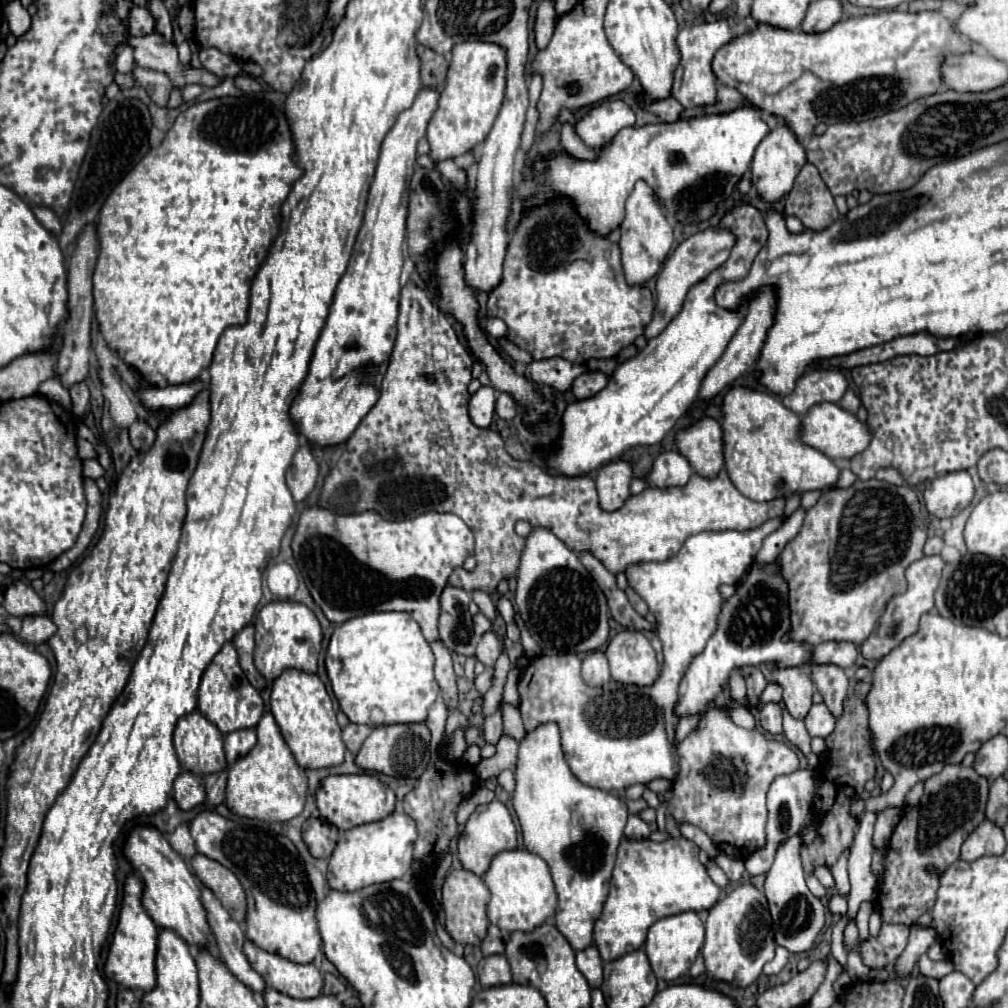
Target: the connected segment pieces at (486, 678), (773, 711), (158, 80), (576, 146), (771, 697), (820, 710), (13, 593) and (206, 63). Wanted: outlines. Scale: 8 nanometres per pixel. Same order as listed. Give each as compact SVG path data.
M486 668L486 672L476 678L476 690L480 694L486 694L490 690L490 686L492 686L492 680L490 678L492 678L492 668Z
M764 704L760 708L760 726L772 736L782 734L782 712L778 704Z
M136 66L132 74L134 74L136 82L146 88L150 98L158 106L166 106L168 104L168 98L170 98L170 92L174 90L174 86L170 84L170 78L164 72L154 72L154 70L146 70L146 68Z
M562 124L562 148L572 154L574 158L584 158L584 160L592 160L596 156L594 150L586 148L578 136L574 134L574 128L570 124Z
M768 682L766 690L762 692L762 702L780 702L782 700L782 686L776 682Z
M814 704L804 720L810 736L820 736L826 738L834 730L834 714L826 708L826 704Z
M14 582L6 588L4 608L10 616L18 616L18 618L32 616L32 614L46 614L44 600L26 582Z
M216 48L200 50L200 62L208 72L214 72L216 76L226 76L226 78L234 78L242 70L240 62L234 56L226 56Z

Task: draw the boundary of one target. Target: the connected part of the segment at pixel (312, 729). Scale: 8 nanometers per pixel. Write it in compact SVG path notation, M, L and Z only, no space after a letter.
M284 670L272 684L270 708L288 748L304 770L330 768L344 762L346 746L340 738L336 712L332 710L332 700L326 692L326 686L316 674L306 674L302 670Z

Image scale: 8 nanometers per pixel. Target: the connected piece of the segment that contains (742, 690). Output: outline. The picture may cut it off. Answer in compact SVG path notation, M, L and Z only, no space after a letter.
M734 672L734 676L730 676L728 680L728 686L730 686L730 692L732 696L744 704L744 696L746 696L746 684L744 684L744 676L738 676L738 672Z

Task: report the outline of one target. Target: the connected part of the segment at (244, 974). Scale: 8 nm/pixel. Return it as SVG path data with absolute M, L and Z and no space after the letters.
M202 888L202 902L208 912L208 922L212 926L222 960L240 982L244 982L252 992L258 994L258 998L262 998L266 982L262 980L262 976L258 976L258 972L254 972L242 950L244 932L240 930L238 922L230 918L230 914L222 908L222 904L214 898L214 894L208 888Z

